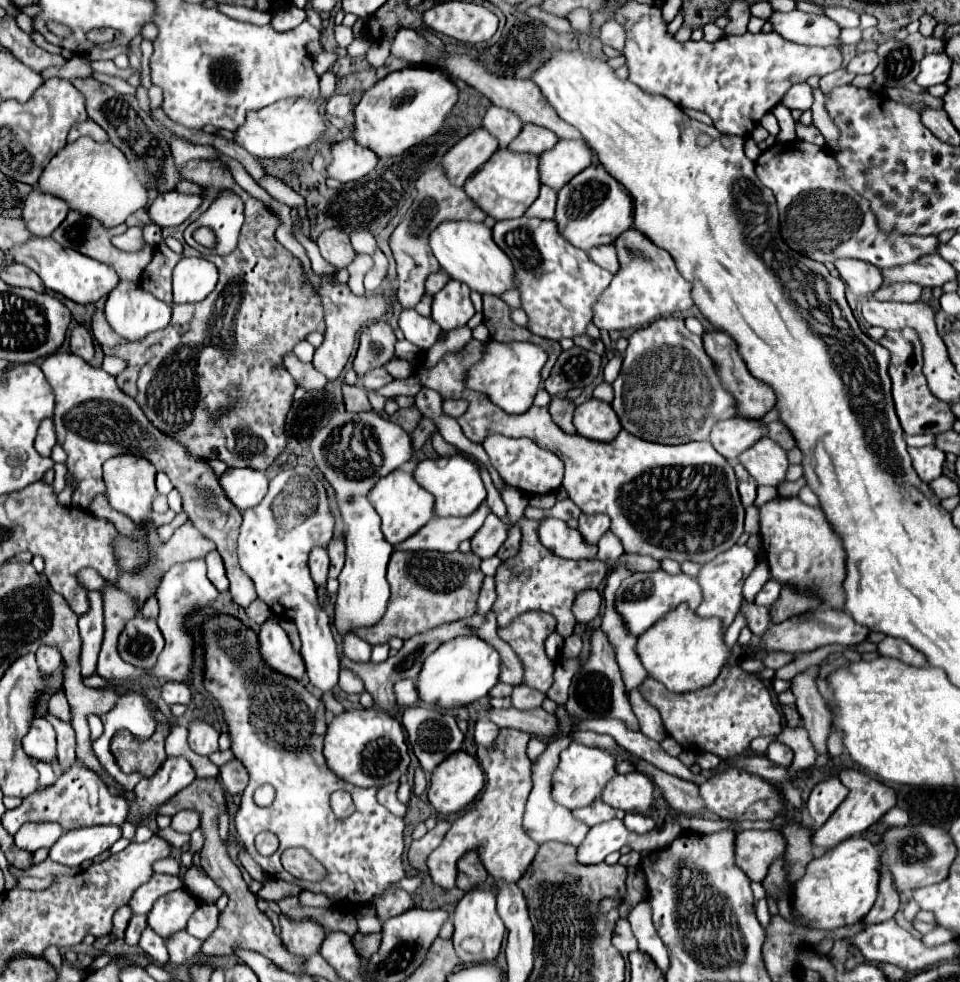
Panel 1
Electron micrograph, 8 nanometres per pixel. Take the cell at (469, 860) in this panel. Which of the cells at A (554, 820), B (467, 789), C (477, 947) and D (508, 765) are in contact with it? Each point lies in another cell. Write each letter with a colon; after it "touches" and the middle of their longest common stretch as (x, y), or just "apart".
A: apart
B: apart
C: touches (474, 887)
D: touches (480, 859)

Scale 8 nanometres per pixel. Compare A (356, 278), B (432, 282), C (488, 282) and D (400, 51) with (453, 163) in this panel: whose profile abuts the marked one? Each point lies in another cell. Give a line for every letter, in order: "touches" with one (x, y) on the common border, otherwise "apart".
A: apart
B: apart
C: apart
D: apart

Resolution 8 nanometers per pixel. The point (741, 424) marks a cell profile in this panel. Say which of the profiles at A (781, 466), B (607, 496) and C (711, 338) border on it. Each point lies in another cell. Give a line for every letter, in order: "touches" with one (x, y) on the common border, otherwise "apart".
A: touches (750, 447)
B: touches (718, 452)
C: touches (748, 416)

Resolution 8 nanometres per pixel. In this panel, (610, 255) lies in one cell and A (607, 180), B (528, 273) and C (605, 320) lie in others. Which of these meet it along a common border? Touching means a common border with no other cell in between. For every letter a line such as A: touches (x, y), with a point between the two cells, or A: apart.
A: touches (599, 245)
B: touches (598, 264)
C: touches (617, 257)

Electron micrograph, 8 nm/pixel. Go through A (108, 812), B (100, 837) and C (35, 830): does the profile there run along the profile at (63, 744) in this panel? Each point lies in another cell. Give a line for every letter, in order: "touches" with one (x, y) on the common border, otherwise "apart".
A: touches (70, 768)
B: apart
C: apart

